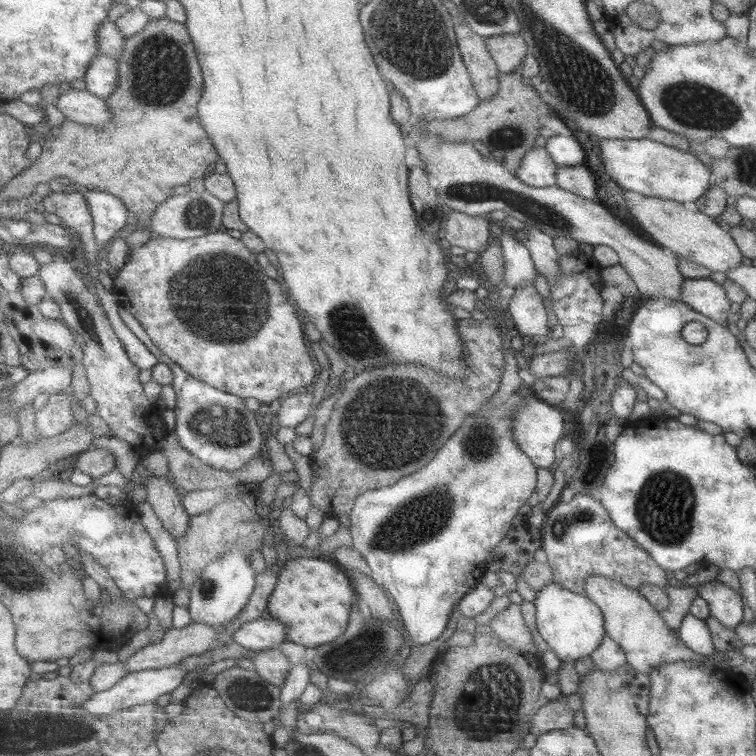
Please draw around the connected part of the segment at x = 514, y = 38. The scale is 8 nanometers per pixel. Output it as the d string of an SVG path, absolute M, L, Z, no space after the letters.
M521 33L485 37L485 41L502 74L518 70L529 53L529 41Z

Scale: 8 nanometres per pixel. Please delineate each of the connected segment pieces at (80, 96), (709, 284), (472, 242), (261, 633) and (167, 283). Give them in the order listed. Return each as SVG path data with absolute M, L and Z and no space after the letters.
M70 89L65 92L57 108L67 119L84 125L104 126L114 120L114 113L110 111L107 100L89 92L88 89Z
M685 278L680 289L680 300L690 305L696 312L712 320L728 325L732 302L725 288L710 278Z
M448 210L444 227L444 240L448 246L457 246L479 254L489 246L491 231L486 216L468 216L456 210Z
M269 616L244 624L234 634L235 643L250 651L268 651L279 649L286 641L290 642L290 631L286 624Z
M228 230L189 240L152 237L149 243L132 251L128 264L119 271L117 278L110 284L118 293L119 300L123 306L126 305L126 308L132 311L138 317L138 320L142 321L145 329L149 332L159 348L180 364L184 370L193 374L195 378L209 383L211 386L217 387L220 390L229 391L232 394L241 396L242 398L256 398L261 404L266 405L276 402L278 398L283 400L286 395L295 393L300 388L304 388L304 386L312 389L314 384L316 384L320 375L320 366L311 351L311 347L306 342L307 335L304 332L304 328L302 328L302 320L300 320L300 316L296 318L296 306L292 304L292 300L288 298L288 294L282 290L280 282L274 280L274 278L270 278L262 270L262 266L258 262L259 254L250 250L243 239L238 240L238 238L234 238L232 234L228 234Z

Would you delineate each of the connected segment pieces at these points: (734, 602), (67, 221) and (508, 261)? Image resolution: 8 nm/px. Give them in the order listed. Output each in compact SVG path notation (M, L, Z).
M715 579L696 586L696 591L709 605L711 616L718 619L724 628L735 630L742 623L745 605L740 594L728 584Z
M53 192L41 199L42 207L52 214L63 218L63 226L81 236L85 246L86 256L96 260L101 246L95 236L95 222L93 210L84 193Z
M500 223L503 230L502 236L498 238L498 243L502 247L505 260L505 270L503 271L503 281L512 288L532 283L534 285L537 270L531 259L531 254L522 242L518 242L507 225Z

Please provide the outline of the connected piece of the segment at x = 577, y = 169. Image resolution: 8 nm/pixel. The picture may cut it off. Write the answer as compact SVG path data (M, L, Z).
M574 166L574 168L558 167L556 185L586 200L596 202L596 180L582 166Z

